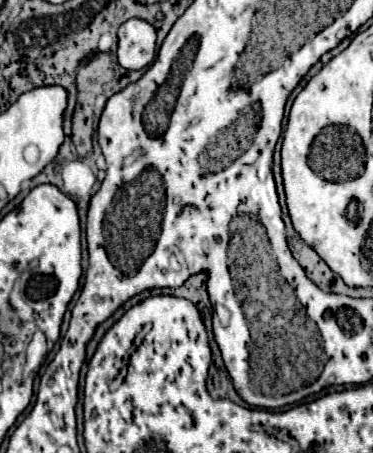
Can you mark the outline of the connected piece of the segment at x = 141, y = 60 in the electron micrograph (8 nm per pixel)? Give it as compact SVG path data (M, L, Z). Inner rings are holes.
M129 19L119 27L117 57L125 69L143 69L153 63L157 29L143 19Z

